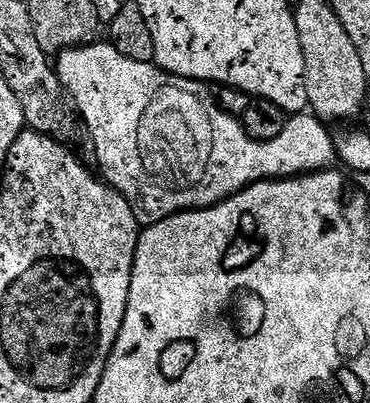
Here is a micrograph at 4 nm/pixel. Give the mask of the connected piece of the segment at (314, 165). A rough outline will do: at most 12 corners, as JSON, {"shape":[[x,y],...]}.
{"shape":[[109,41],[54,64],[150,225],[336,162],[311,113],[258,143],[197,79]]}

